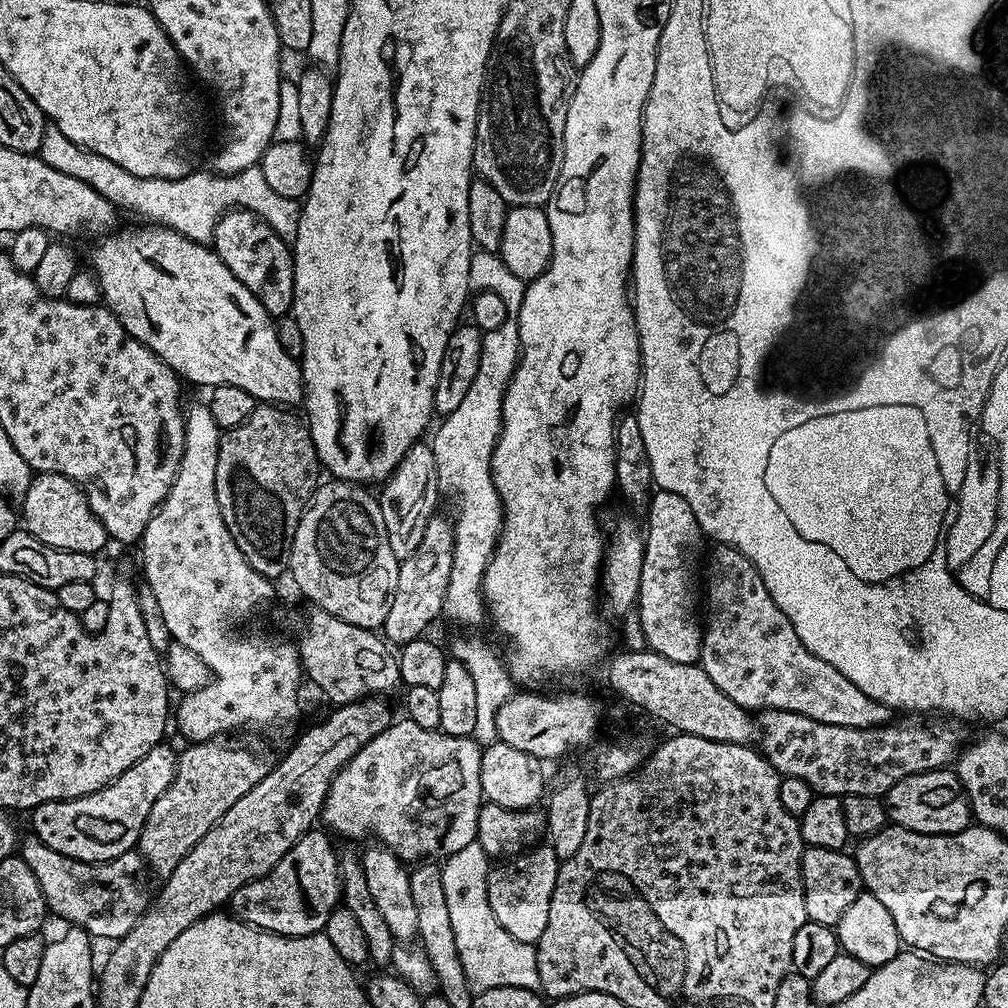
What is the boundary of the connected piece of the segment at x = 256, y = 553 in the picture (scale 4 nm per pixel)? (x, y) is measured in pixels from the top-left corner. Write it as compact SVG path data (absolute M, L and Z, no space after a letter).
M261 403L242 422L242 426L227 429L221 435L218 446L218 470L216 471L216 497L218 510L246 562L258 570L258 574L277 578L289 571L288 558L292 554L292 539L299 520L313 498L318 487L316 475L321 475L322 465L316 457L316 447L312 433L303 419L295 416L295 411L284 406Z

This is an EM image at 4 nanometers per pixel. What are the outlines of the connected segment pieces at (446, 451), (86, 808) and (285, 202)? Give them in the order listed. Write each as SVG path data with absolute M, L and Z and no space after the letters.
M481 249L472 253L468 283L475 291L498 294L505 303L507 316L498 330L483 333L482 358L470 391L463 396L458 410L439 421L440 429L436 433L433 431L430 438L437 467L437 482L445 493L448 491L452 495L456 503L456 516L452 520L454 550L450 558L450 582L446 585L442 616L445 621L457 620L460 624L485 619L486 616L484 575L504 525L504 508L500 505L500 495L492 477L492 455L500 437L504 395L520 360L517 316L521 312L521 302L527 288L527 283L512 274L497 253Z
M164 742L155 744L141 760L130 766L130 770L94 794L73 800L51 800L31 809L31 831L42 838L50 850L91 864L106 864L133 851L150 814L150 806L154 806L157 798L168 789L176 773L177 749L166 745Z
M48 126L42 134L42 146L38 153L46 166L54 166L54 170L62 170L62 174L70 174L70 178L78 178L78 182L86 182L86 186L94 186L106 202L110 202L117 210L124 208L136 216L145 216L145 221L169 228L199 244L212 244L212 235L221 218L234 208L245 208L270 226L278 238L282 238L290 246L295 245L300 221L301 201L282 198L266 182L260 167L247 168L229 176L222 176L215 170L209 172L189 171L188 175L171 180L157 176L139 176L130 174L130 170L122 170L118 162L110 162L110 158L102 158L102 154L94 154L88 148L78 146L62 134L62 130Z

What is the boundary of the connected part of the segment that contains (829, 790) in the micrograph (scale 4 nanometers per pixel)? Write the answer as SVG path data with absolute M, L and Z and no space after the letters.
M765 708L758 716L758 748L768 759L770 766L781 777L802 778L812 787L813 793L822 796L846 797L850 794L870 794L883 797L902 778L910 774L926 774L939 768L949 767L962 751L959 723L948 718L904 718L901 724L889 722L879 728L851 728L830 726L790 710Z

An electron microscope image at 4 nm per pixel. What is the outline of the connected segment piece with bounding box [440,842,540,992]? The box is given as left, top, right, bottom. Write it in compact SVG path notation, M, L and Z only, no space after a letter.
M475 842L447 857L440 870L462 970L469 985L476 990L518 986L535 992L540 987L536 949L526 942L518 942L518 938L510 938L510 934L498 926L498 918L494 918L488 905L489 871L490 857Z

